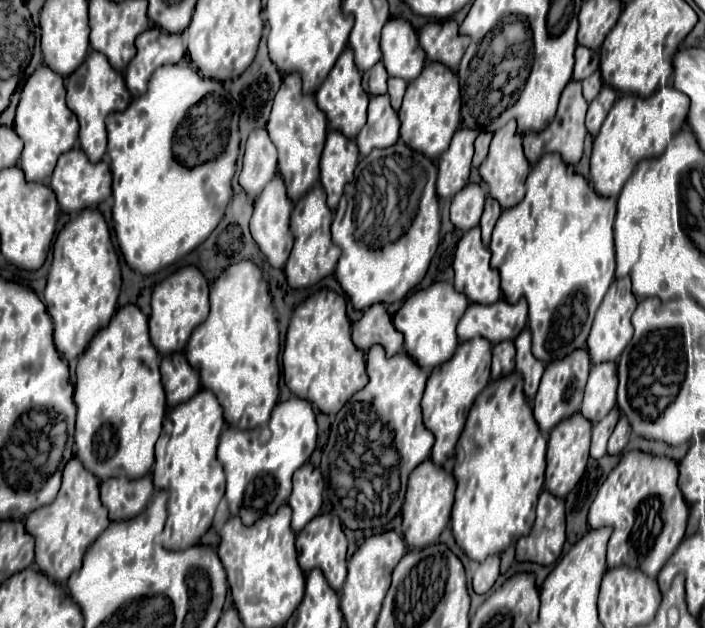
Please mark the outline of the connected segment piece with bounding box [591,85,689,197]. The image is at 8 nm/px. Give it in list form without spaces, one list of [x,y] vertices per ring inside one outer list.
[[[669,85],[659,87],[653,95],[645,99],[621,95],[593,141],[591,181],[595,191],[603,197],[617,197],[637,161],[643,157],[659,157],[665,151],[665,145],[673,139],[673,135],[681,131],[687,119],[687,109],[689,97]]]

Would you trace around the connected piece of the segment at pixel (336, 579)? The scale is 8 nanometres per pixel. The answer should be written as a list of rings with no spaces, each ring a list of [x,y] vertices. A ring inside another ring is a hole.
[[[327,511],[313,517],[313,521],[309,521],[309,525],[305,525],[305,529],[301,529],[301,533],[297,535],[297,551],[299,551],[299,565],[305,573],[313,567],[319,567],[327,583],[335,591],[341,589],[347,575],[347,539],[345,539],[341,521],[335,513]]]

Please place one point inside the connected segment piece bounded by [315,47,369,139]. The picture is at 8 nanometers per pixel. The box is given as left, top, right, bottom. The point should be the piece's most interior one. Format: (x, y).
(342, 97)

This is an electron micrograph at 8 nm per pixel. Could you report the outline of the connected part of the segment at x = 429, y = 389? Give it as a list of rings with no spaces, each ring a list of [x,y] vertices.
[[[473,337],[461,341],[455,349],[455,355],[429,373],[421,407],[425,427],[435,435],[435,445],[431,451],[433,463],[443,465],[449,457],[453,457],[455,443],[465,423],[465,413],[469,411],[469,405],[473,405],[481,389],[485,389],[485,385],[489,383],[489,367],[491,367],[491,343],[485,341],[485,337]]]

